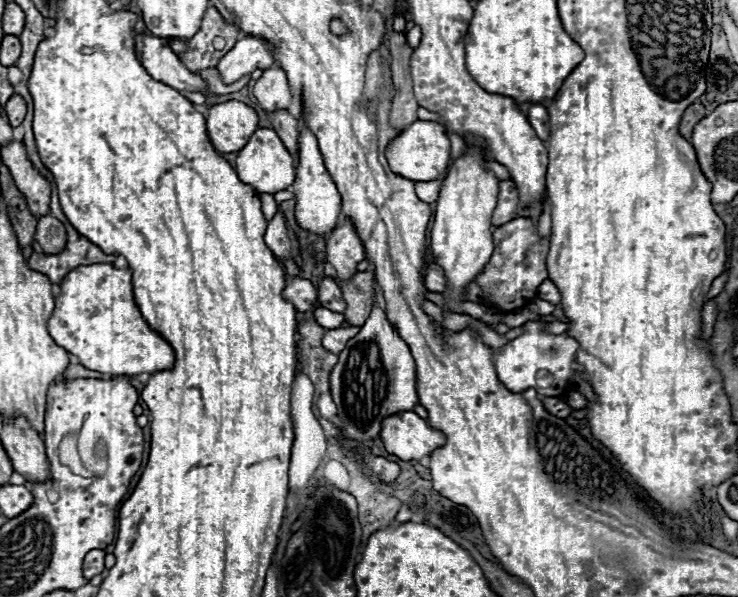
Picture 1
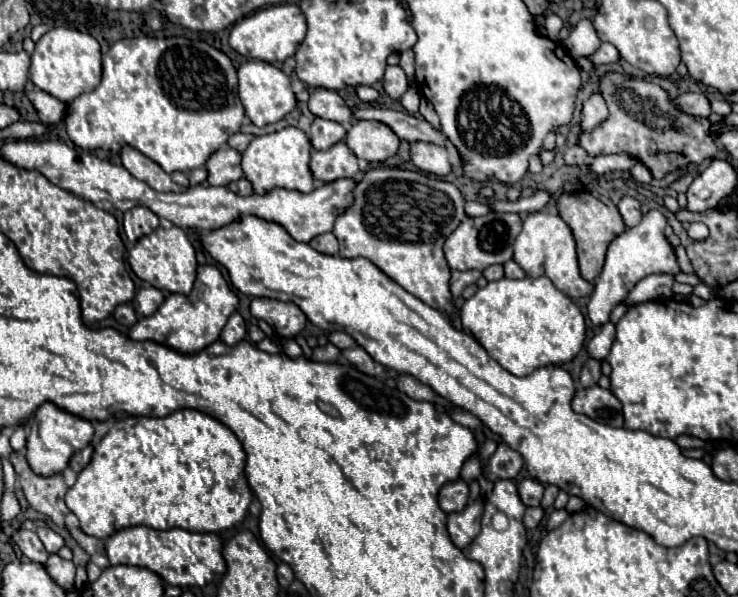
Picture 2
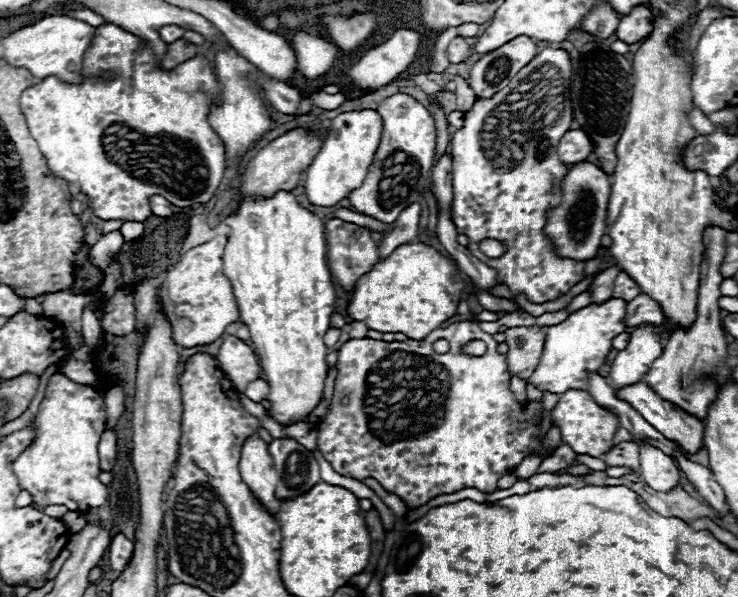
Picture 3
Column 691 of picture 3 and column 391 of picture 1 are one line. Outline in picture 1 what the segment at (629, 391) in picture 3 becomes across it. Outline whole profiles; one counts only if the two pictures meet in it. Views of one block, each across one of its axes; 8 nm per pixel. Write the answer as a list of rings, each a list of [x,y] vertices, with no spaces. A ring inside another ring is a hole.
[[[396,412],[382,420],[380,438],[400,460],[420,460],[444,444],[444,434],[432,430],[414,412]]]

